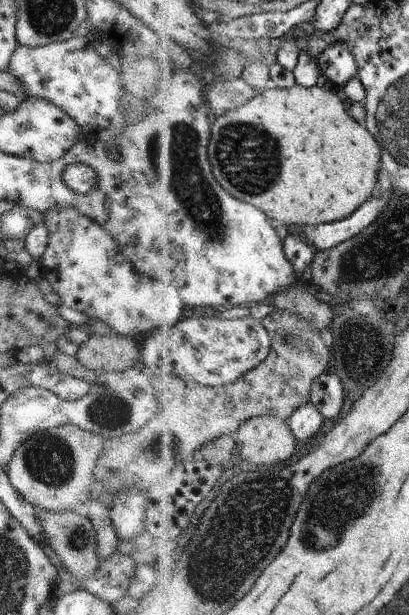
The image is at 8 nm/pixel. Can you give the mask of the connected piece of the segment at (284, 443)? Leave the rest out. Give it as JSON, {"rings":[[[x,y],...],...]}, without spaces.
{"rings":[[[262,416],[249,420],[238,432],[237,449],[240,450],[240,460],[248,460],[252,464],[272,466],[278,462],[290,460],[298,452],[298,438],[289,422],[284,422],[277,416]]]}

